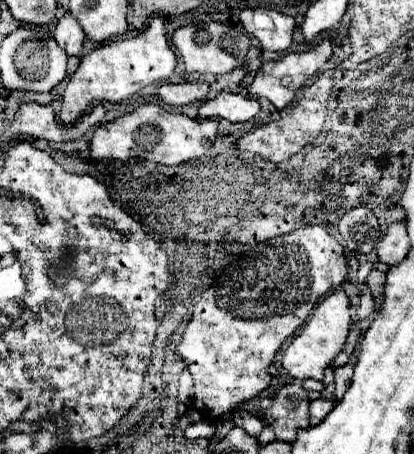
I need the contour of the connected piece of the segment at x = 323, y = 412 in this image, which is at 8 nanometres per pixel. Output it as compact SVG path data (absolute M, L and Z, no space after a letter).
M316 399L310 403L310 425L318 425L334 409L334 401Z

